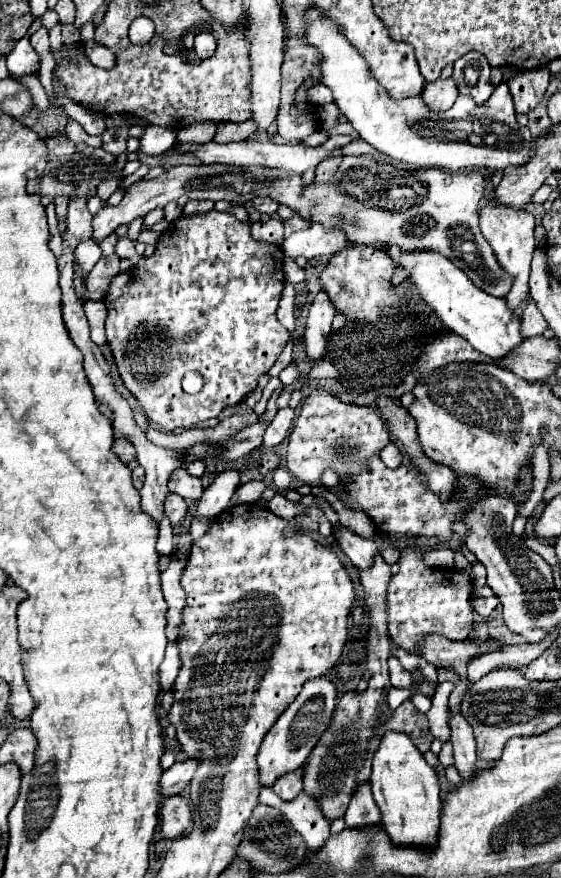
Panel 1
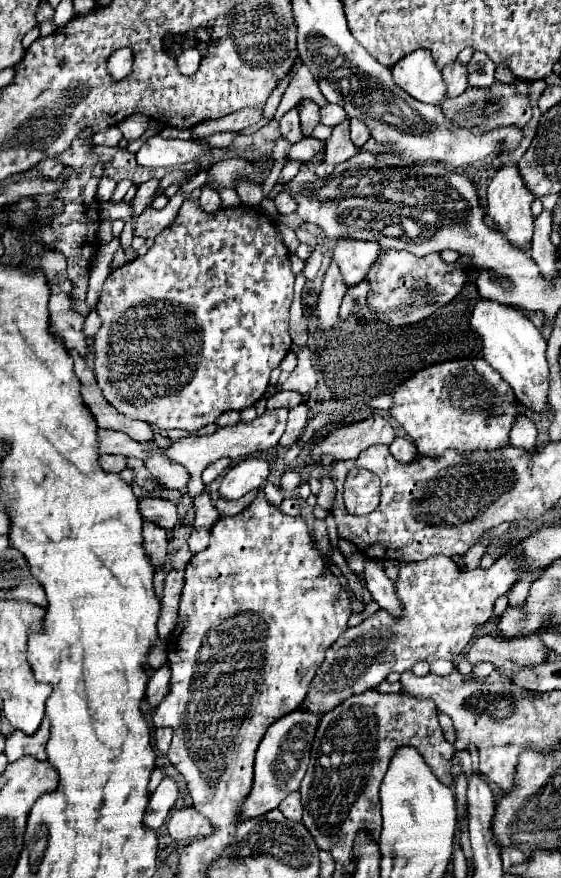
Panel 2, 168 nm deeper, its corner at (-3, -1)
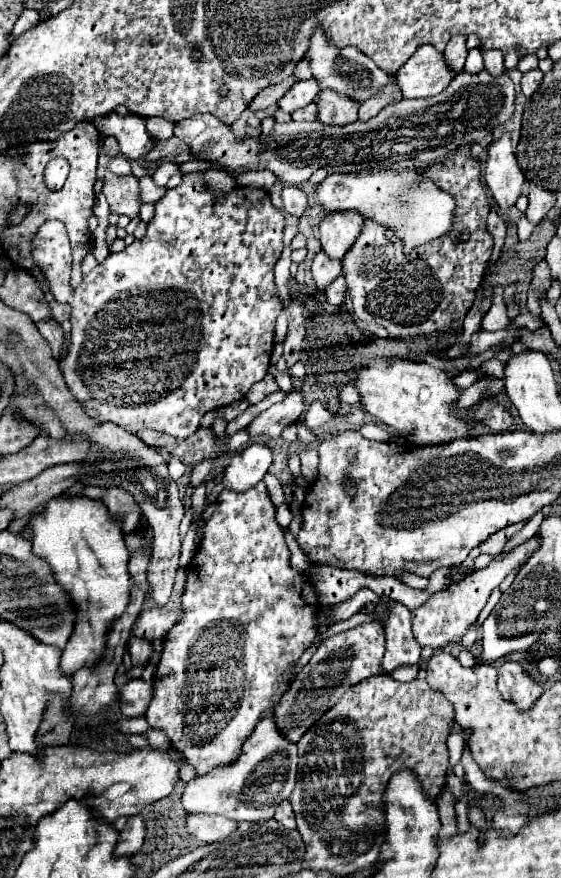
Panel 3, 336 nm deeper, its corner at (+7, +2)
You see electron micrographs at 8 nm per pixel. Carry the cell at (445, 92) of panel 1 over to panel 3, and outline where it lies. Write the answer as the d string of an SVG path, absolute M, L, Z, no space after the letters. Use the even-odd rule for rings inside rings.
M464 35L452 37L448 41L446 49L444 49L444 55L446 55L446 63L450 65L450 69L454 69L456 73L460 73L464 69L464 61L466 61L466 55L468 55L466 37Z

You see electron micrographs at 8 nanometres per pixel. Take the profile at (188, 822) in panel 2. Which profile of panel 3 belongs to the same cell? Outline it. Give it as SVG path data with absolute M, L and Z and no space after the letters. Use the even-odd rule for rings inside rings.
M192 815L184 817L184 825L188 831L202 843L218 843L232 835L238 827L236 821L226 817L204 817L204 815Z

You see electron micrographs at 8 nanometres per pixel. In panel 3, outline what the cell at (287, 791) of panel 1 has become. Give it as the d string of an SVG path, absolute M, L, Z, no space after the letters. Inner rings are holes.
M282 801L280 805L276 805L276 815L274 815L274 819L276 819L280 825L288 827L288 829L296 829L296 817L294 817L294 811L292 811L290 801Z

